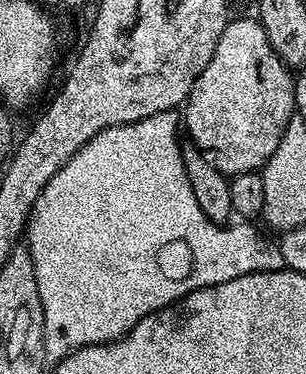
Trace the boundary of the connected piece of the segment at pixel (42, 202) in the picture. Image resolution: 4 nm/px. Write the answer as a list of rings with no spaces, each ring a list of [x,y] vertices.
[[[171,110],[155,113],[134,123],[123,123],[118,127],[103,129],[80,147],[59,169],[59,173],[55,173],[47,181],[43,193],[39,193],[27,224],[27,246],[35,269],[35,281],[39,285],[39,297],[43,301],[45,334],[52,342],[54,339],[55,342],[62,343],[65,349],[90,347],[96,343],[112,343],[114,339],[122,339],[135,325],[139,325],[143,317],[170,307],[172,303],[182,299],[184,295],[190,295],[192,291],[223,285],[227,281],[235,281],[235,277],[264,271],[279,271],[285,267],[280,246],[274,240],[272,243],[267,236],[260,235],[253,225],[245,221],[238,222],[237,243],[233,243],[233,235],[228,231],[230,228],[212,223],[203,213],[203,209],[199,209],[199,201],[195,201],[195,192],[191,190],[191,181],[187,181],[187,169],[181,156],[182,140],[177,139],[177,127],[179,131],[178,112]]]

